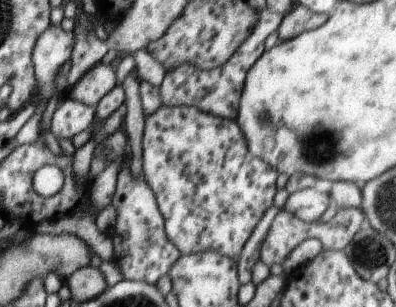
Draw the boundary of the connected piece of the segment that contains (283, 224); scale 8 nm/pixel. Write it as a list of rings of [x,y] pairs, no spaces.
[[[280,209],[263,239],[259,249],[259,261],[268,267],[271,264],[283,264],[289,252],[304,239],[301,234],[303,226],[309,228],[309,224]]]

